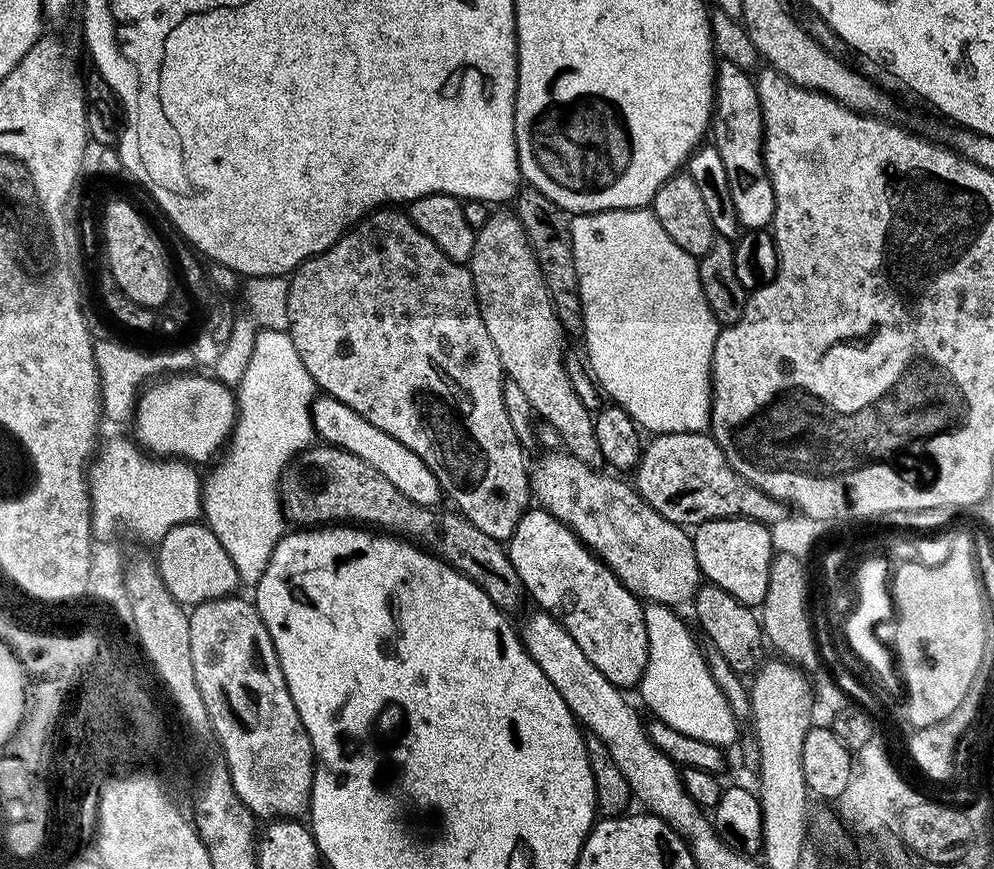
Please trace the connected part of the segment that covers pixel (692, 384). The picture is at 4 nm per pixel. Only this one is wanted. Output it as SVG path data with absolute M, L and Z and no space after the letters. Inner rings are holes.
M623 208L617 212L594 212L580 214L571 221L573 258L577 268L577 282L580 286L581 308L584 315L582 340L588 347L586 363L603 395L609 396L615 407L626 410L630 418L645 433L662 432L703 432L709 427L712 419L712 355L714 342L720 333L721 324L714 318L706 298L702 294L702 282L697 257L686 254L682 246L674 246L674 241L666 230L662 230L662 222L651 210L642 208Z

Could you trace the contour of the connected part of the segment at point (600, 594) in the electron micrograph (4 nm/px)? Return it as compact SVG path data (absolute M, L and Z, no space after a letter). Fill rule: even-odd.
M539 506L529 507L522 514L514 534L506 541L506 547L514 570L518 570L518 578L522 578L525 593L531 599L532 596L536 599L535 607L547 612L563 626L566 634L570 634L570 638L578 642L582 654L586 654L586 658L590 658L590 662L594 662L594 666L598 666L598 670L602 670L602 674L610 678L615 688L635 689L648 665L645 605L640 597L635 596L604 565L604 561L596 557L585 544L581 544L580 539L566 525Z

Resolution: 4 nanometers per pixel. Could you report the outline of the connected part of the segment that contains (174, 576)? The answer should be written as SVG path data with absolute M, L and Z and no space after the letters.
M203 522L174 526L158 543L160 553L154 556L156 568L160 572L166 590L172 597L185 606L195 606L202 602L217 600L233 595L241 587L238 570L230 562L230 554L222 547L222 542Z

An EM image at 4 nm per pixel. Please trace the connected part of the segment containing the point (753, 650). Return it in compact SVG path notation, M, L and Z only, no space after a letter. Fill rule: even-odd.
M704 582L691 601L690 608L696 611L696 620L705 632L703 635L714 642L719 654L726 658L734 671L752 674L759 669L762 663L760 655L766 649L766 641L760 626L760 617L749 605L740 604L738 598L726 594L726 590L718 585Z

